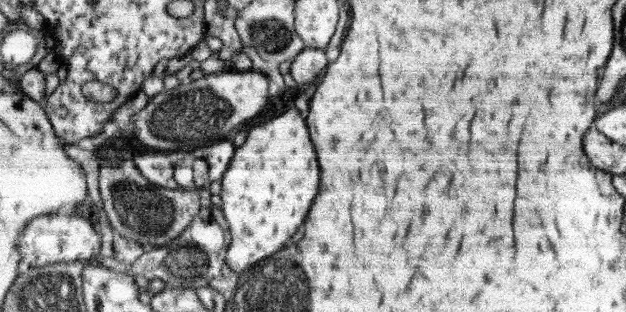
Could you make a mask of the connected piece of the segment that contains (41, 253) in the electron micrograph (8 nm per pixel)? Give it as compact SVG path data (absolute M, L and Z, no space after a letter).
M54 215L38 216L30 220L20 232L17 239L17 248L20 257L30 265L44 265L55 263L70 263L81 261L88 263L99 255L101 236L94 229L94 224L80 215Z

